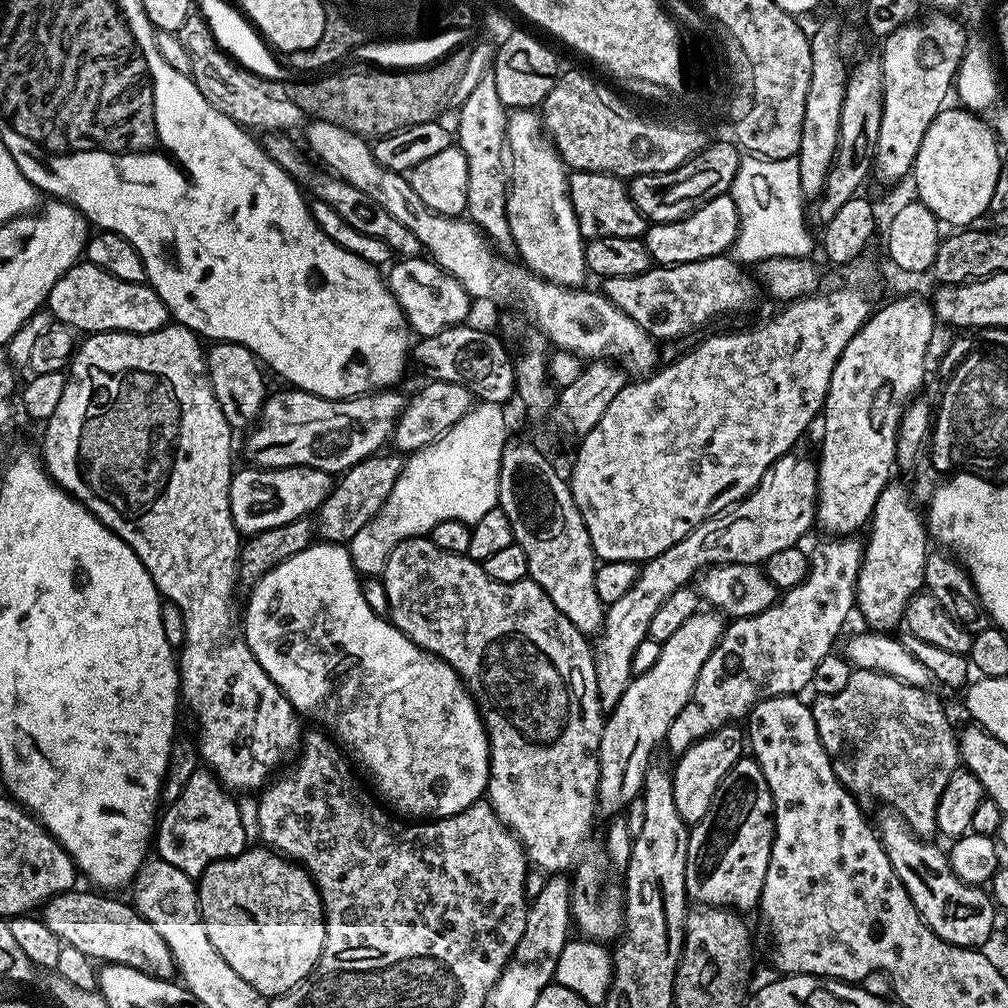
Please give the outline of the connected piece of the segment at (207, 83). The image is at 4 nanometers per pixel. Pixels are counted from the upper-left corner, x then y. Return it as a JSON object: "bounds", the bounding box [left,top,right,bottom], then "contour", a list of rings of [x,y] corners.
{"bounds":[178,16,306,134],"contour":[[[188,16],[186,22],[182,22],[178,35],[182,46],[186,48],[186,54],[190,54],[192,81],[206,102],[214,106],[214,110],[226,114],[226,118],[256,134],[288,134],[293,131],[291,128],[299,129],[305,123],[306,117],[302,109],[290,98],[275,93],[271,80],[257,76],[255,72],[237,64],[220,47],[203,16]]]}

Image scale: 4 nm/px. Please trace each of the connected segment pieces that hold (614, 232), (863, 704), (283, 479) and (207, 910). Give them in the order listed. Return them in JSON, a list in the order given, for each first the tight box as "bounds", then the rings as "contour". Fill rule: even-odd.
[{"bounds":[568,172,646,241],"contour":[[[572,172],[568,177],[568,194],[572,197],[574,214],[580,223],[585,241],[594,238],[643,237],[646,231],[644,215],[634,206],[627,183],[619,176],[605,172]]]},{"bounds":[810,668,962,837],"contour":[[[858,668],[839,694],[816,696],[813,701],[810,707],[818,726],[818,738],[832,759],[834,774],[845,788],[857,798],[869,796],[872,800],[881,800],[884,806],[891,806],[899,812],[915,835],[931,837],[936,832],[938,798],[942,798],[950,774],[962,764],[957,733],[954,728],[952,732],[952,724],[939,698],[928,688],[915,688],[893,676]]]},{"bounds":[230,466,333,534],"contour":[[[244,466],[241,472],[239,469],[232,473],[230,514],[242,534],[270,530],[315,513],[333,487],[333,477],[317,468]]]},{"bounds":[198,846,326,997],"contour":[[[267,846],[249,847],[240,856],[215,860],[198,878],[200,917],[204,919],[210,946],[222,954],[231,969],[264,997],[281,996],[298,986],[320,963],[326,942],[324,902],[312,876],[299,864]]]}]

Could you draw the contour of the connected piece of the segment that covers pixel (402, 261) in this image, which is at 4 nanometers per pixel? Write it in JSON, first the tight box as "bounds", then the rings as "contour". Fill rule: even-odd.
{"bounds":[386,255,474,337],"contour":[[[423,255],[405,256],[397,259],[388,270],[389,272],[386,272],[388,289],[394,294],[400,309],[404,311],[409,329],[417,337],[433,336],[469,319],[468,311],[474,304],[468,292],[453,278],[451,272],[442,271],[431,259]]]}

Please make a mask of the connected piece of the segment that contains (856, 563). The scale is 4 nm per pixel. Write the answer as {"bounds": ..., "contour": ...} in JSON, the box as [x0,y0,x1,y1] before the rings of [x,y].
{"bounds":[666,536,864,754],"contour":[[[852,536],[824,538],[821,544],[810,548],[808,572],[800,583],[787,589],[775,604],[762,610],[762,614],[733,619],[725,627],[710,658],[706,658],[686,706],[682,706],[678,718],[674,718],[674,722],[668,727],[666,748],[673,754],[682,753],[712,732],[727,728],[733,722],[743,721],[760,700],[771,696],[794,696],[803,693],[803,688],[807,689],[812,683],[814,670],[818,670],[818,662],[822,662],[822,658],[829,656],[835,649],[832,647],[835,646],[848,615],[851,612],[853,615],[856,608],[858,570],[863,557],[864,550],[859,539],[856,541]]]}

